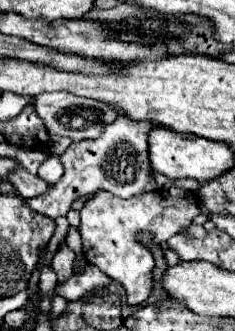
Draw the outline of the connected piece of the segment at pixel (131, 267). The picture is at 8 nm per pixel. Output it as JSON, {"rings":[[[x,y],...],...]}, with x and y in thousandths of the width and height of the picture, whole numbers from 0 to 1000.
{"rings":[[[677,571],[557,601],[515,601],[455,577],[421,577],[345,637],[353,770],[379,795],[413,801],[447,831],[532,867],[557,927],[600,921],[651,879],[660,782],[617,740],[574,728],[583,698],[634,698],[660,710],[668,734],[702,734],[719,716],[796,692],[830,650],[847,650],[838,595],[787,571]]]}

